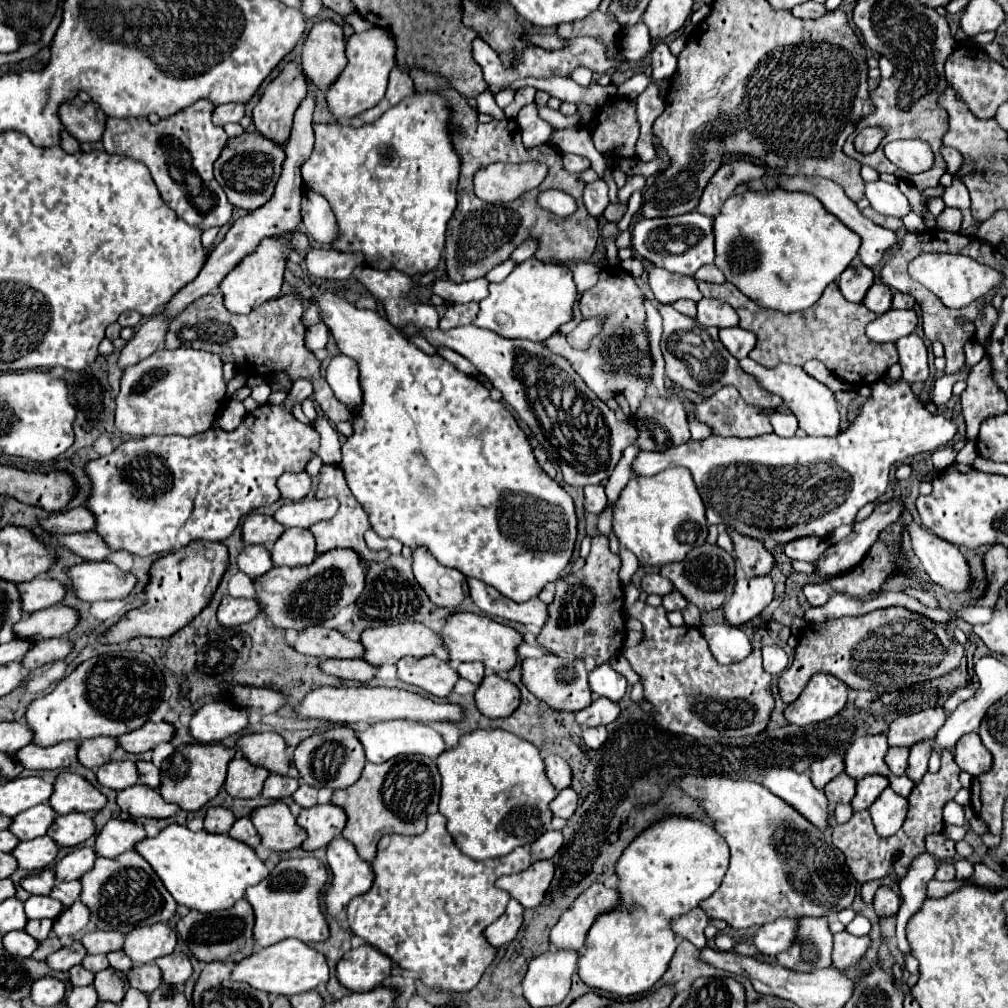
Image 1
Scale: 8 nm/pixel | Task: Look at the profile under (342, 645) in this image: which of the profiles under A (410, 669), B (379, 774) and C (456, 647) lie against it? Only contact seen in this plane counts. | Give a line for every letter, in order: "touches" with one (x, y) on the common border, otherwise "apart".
A: apart
B: apart
C: apart

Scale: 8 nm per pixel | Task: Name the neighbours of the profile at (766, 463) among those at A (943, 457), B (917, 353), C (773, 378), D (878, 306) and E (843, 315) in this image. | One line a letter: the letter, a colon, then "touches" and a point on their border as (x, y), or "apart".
A: touches (939, 447)
B: touches (905, 381)
C: touches (824, 435)
D: apart
E: touches (877, 380)

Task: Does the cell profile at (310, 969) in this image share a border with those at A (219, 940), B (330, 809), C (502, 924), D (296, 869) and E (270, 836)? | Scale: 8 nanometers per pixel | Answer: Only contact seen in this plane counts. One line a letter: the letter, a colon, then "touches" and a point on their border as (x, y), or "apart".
A: touches (246, 956)
B: apart
C: apart
D: touches (282, 940)
E: apart

